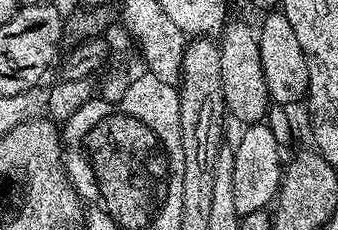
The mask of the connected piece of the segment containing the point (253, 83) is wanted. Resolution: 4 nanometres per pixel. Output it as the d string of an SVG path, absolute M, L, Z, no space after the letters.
M229 20L218 39L223 101L227 114L240 121L242 125L259 124L270 108L271 100L262 69L258 36L253 29L242 21Z

